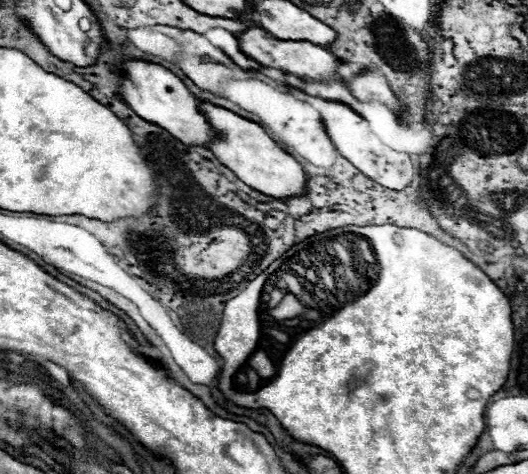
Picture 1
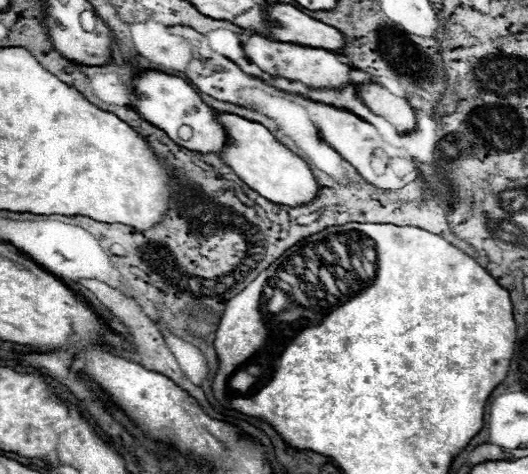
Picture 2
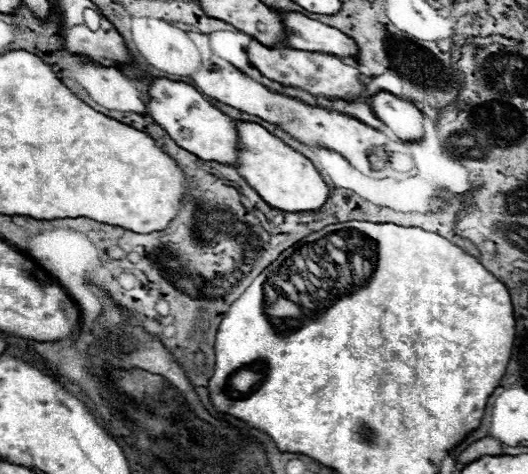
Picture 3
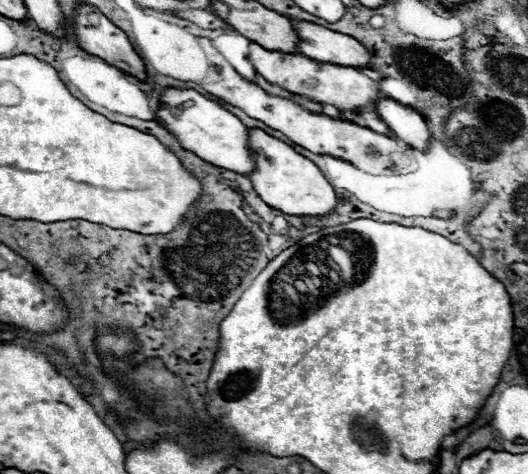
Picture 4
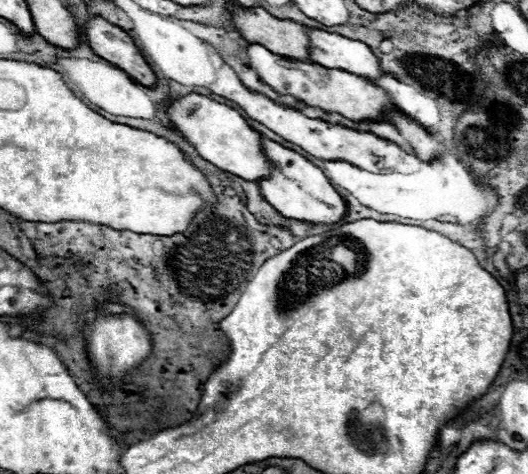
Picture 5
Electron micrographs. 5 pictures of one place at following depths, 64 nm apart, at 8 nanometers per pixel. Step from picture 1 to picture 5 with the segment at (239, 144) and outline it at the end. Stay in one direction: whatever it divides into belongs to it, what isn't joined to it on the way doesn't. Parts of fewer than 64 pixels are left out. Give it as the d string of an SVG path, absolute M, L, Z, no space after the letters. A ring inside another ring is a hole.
M262 136L262 148L266 152L266 158L270 158L272 162L272 174L270 178L258 180L258 186L264 200L270 206L274 206L284 218L312 222L312 224L338 224L348 216L346 200L334 190L334 186L324 176L324 172L316 168L310 160L264 136Z

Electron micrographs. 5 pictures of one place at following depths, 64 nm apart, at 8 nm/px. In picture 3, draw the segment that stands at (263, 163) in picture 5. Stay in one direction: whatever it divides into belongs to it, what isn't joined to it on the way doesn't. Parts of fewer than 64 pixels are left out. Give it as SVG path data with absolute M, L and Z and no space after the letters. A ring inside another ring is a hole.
M158 78L152 82L148 94L150 94L148 116L154 122L158 122L158 126L162 126L180 148L196 154L202 160L214 160L224 166L238 164L240 146L238 146L236 120L232 120L228 114L210 104L194 86Z

